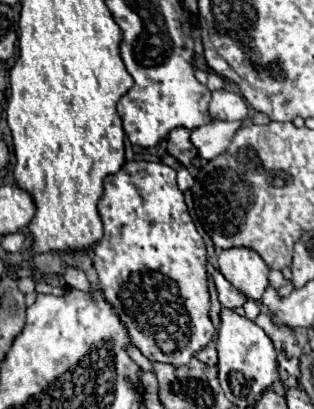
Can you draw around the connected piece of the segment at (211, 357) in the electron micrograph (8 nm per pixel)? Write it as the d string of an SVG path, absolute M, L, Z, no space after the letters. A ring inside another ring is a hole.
M208 344L204 350L200 350L200 352L196 354L196 358L198 358L200 362L208 364L208 366L214 366L214 364L218 362L218 354L216 354L216 348L214 348L214 344Z

